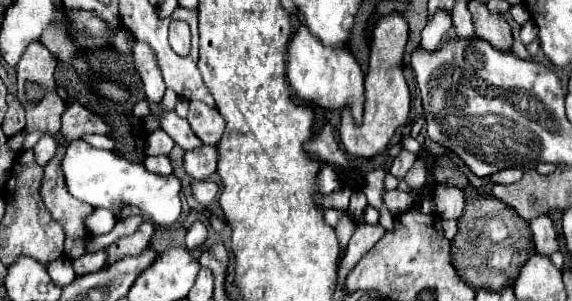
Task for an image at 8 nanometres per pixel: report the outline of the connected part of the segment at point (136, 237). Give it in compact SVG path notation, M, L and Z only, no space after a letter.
M143 220L143 224L137 228L135 234L119 238L117 242L113 242L111 246L105 248L105 252L107 252L105 266L111 266L113 262L117 262L117 260L121 260L125 256L141 254L141 250L145 250L145 246L149 246L153 234L155 234L155 224L149 222L149 220Z

